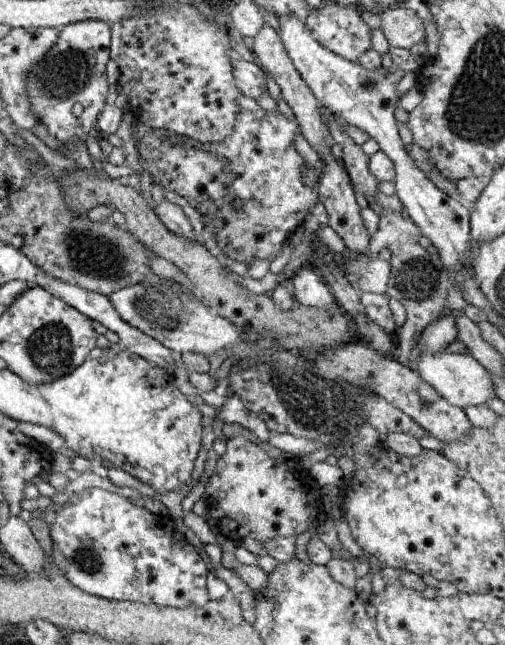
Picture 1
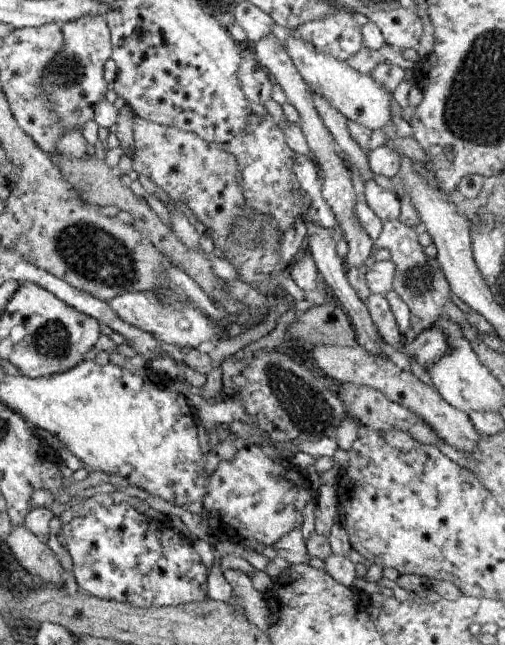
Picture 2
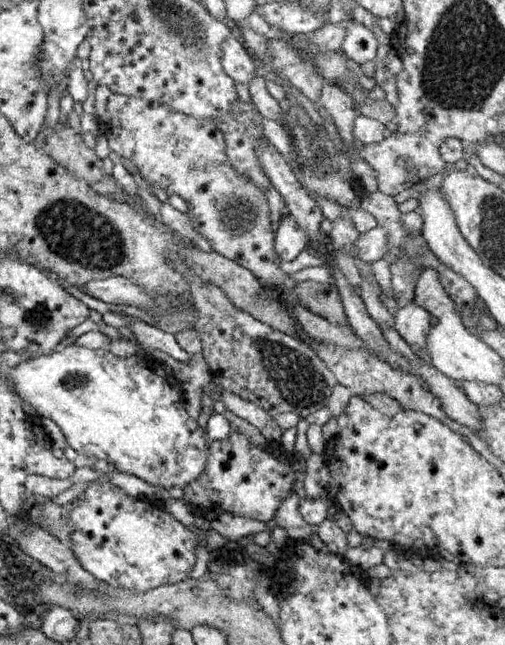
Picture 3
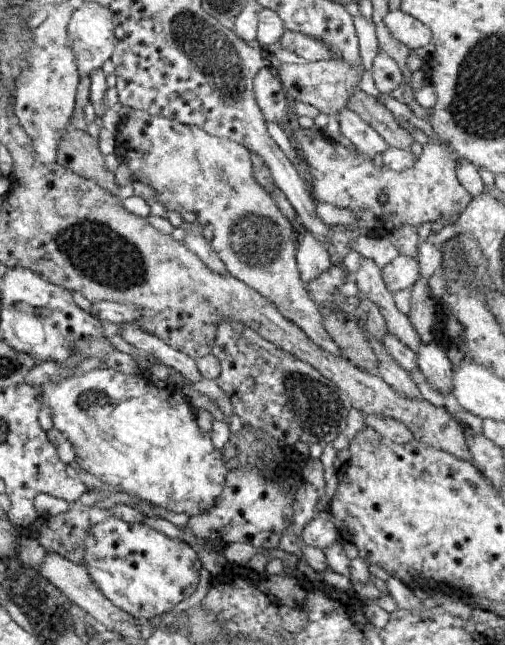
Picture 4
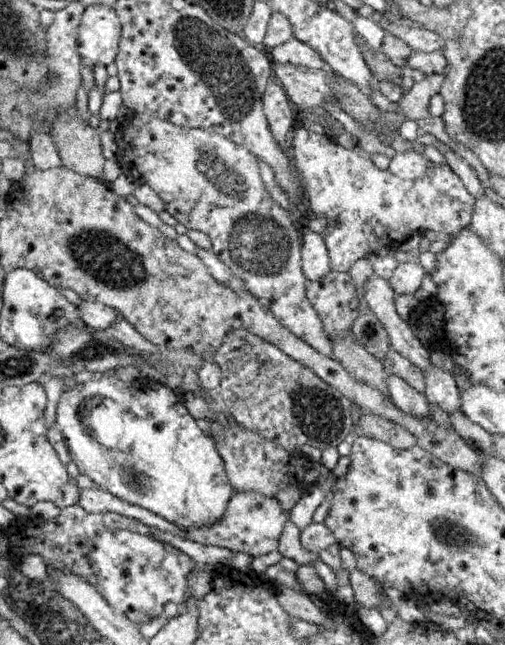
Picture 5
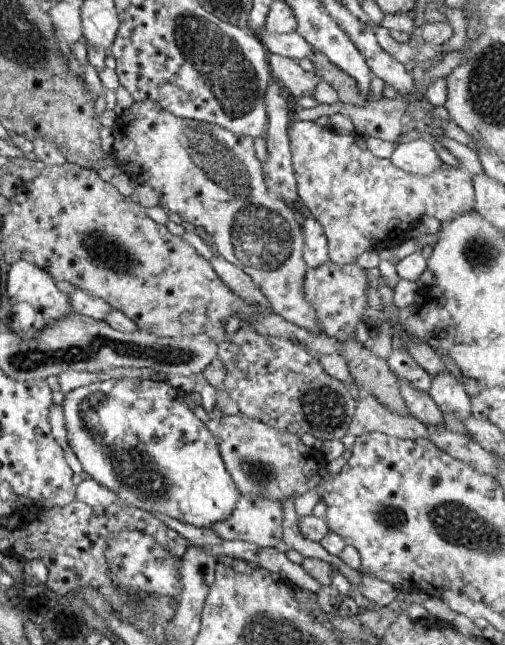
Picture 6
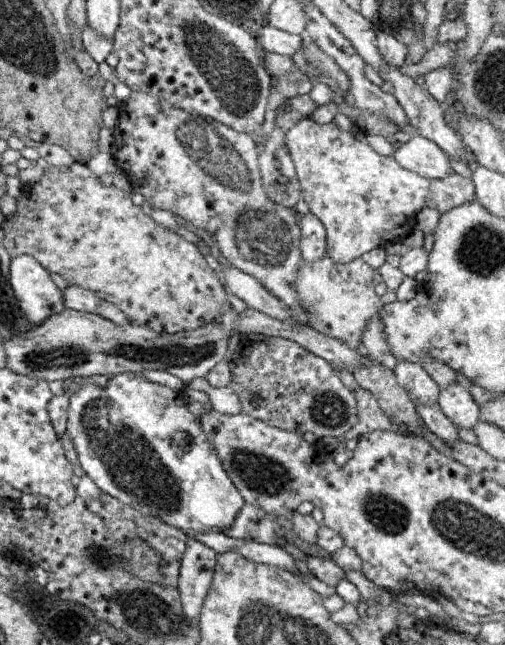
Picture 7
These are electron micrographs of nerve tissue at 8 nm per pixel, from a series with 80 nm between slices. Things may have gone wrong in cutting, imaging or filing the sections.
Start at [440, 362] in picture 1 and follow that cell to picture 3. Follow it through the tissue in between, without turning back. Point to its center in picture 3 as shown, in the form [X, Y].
[457, 353]

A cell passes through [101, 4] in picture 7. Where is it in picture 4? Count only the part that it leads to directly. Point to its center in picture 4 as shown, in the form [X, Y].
[90, 33]

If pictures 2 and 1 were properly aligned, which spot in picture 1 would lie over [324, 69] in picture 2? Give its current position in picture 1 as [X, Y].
[324, 69]

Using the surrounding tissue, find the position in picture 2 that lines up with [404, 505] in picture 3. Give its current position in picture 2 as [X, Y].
[411, 536]

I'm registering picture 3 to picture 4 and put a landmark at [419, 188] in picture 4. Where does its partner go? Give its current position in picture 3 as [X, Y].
[398, 156]

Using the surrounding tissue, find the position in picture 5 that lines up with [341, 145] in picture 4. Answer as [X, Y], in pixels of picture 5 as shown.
[343, 153]

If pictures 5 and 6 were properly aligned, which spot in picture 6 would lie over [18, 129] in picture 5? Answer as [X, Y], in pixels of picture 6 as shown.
[16, 125]

